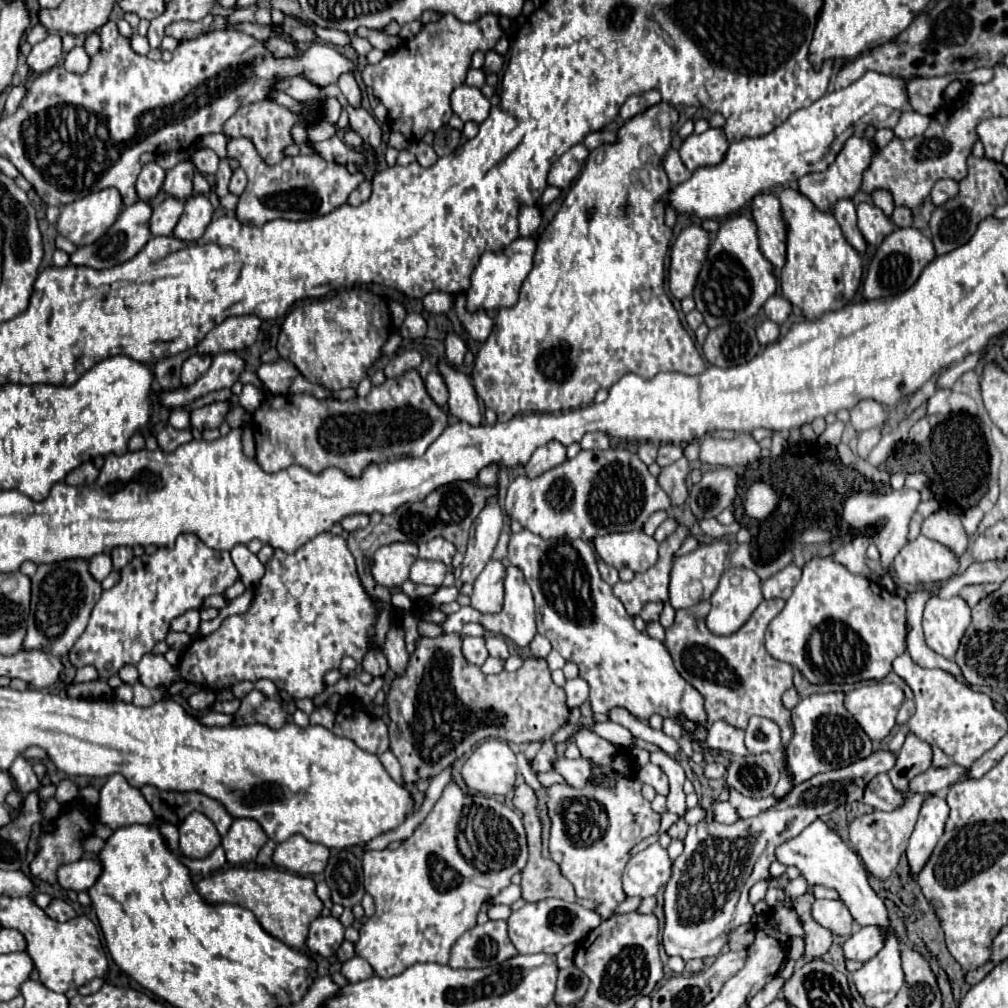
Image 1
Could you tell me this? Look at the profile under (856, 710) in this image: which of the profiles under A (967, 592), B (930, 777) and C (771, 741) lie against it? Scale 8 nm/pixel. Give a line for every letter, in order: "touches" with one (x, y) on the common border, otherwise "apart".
A: apart
B: apart
C: apart

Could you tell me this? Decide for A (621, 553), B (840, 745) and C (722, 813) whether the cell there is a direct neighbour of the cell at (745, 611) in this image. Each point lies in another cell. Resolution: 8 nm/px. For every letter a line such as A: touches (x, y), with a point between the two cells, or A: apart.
A: apart
B: apart
C: apart

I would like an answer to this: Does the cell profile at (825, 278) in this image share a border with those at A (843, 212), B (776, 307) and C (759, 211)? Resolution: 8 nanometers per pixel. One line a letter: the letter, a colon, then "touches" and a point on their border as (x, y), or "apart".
A: touches (844, 236)
B: touches (787, 299)
C: touches (786, 230)

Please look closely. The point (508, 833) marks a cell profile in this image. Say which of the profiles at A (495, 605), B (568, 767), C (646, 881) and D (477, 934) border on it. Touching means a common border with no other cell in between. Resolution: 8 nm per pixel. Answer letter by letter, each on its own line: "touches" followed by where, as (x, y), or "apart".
A: apart
B: apart
C: apart
D: touches (455, 940)

